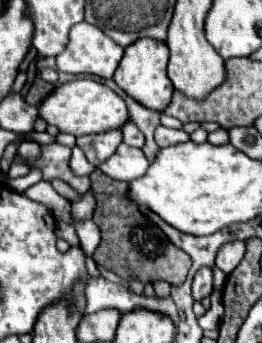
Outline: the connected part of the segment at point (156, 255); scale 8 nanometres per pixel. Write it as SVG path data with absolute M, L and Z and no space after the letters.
M95 169L91 175L91 189L97 199L93 221L101 229L101 245L93 253L93 259L99 265L115 271L123 281L129 281L137 275L141 275L143 283L165 279L171 285L179 285L181 281L185 281L187 271L191 267L189 255L185 255L185 251L177 251L177 247L169 243L161 229L147 221L141 215L139 207L127 199L127 183L109 179L105 173Z

